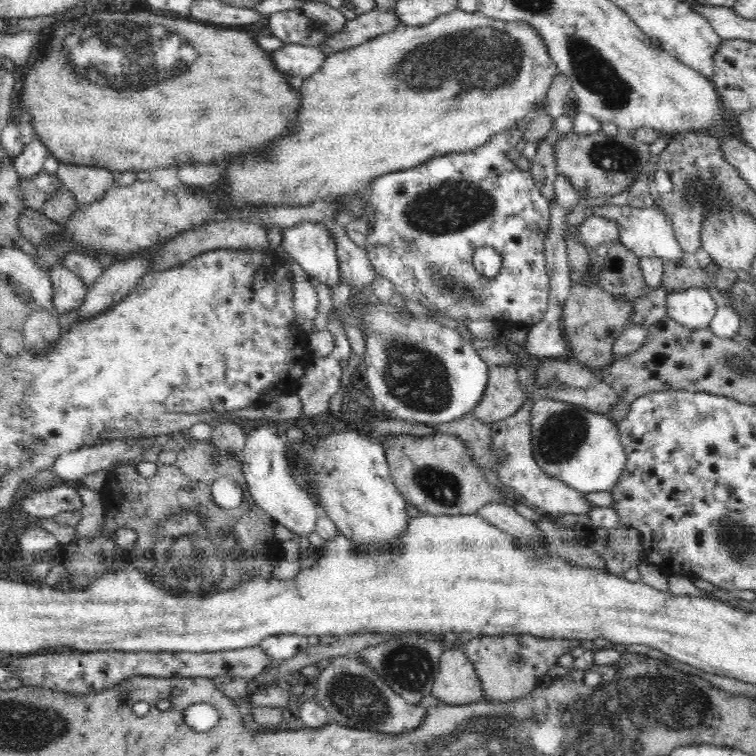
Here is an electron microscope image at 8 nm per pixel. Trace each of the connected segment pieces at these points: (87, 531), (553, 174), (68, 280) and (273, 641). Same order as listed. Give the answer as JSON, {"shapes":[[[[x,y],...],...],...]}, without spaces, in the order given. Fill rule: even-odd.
{"shapes":[[[[76,483],[75,487],[82,497],[83,517],[75,526],[76,538],[74,540],[78,537],[95,537],[103,531],[105,517],[101,493],[90,490],[81,483]]],[[[545,138],[537,144],[537,153],[530,173],[538,191],[552,203],[556,197],[555,180],[559,174],[555,167],[555,149]]],[[[55,267],[49,275],[53,290],[52,312],[61,315],[78,309],[89,289],[85,282],[76,273],[62,267]]],[[[276,634],[266,636],[265,639],[260,640],[258,647],[262,651],[274,659],[275,664],[288,660],[302,652],[308,646],[308,639],[306,636],[300,634]]]]}

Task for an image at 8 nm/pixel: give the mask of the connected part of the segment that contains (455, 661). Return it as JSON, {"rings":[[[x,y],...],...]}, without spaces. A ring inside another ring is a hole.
{"rings":[[[460,647],[446,648],[441,656],[440,673],[434,682],[432,696],[444,705],[464,705],[484,700],[481,681],[476,675],[473,664],[467,659]]]}

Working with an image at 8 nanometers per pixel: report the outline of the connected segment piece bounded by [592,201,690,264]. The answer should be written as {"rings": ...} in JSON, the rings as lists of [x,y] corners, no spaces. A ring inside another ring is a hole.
{"rings":[[[599,201],[592,206],[592,215],[616,221],[620,234],[615,242],[623,244],[628,251],[632,251],[640,258],[654,256],[673,264],[690,261],[689,256],[682,251],[676,241],[671,218],[666,216],[664,210],[655,205],[651,208],[636,208],[634,205],[619,205],[615,201]]]}

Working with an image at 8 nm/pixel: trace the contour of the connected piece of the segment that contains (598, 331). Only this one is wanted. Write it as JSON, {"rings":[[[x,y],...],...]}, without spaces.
{"rings":[[[590,282],[573,285],[561,320],[570,345],[569,354],[583,366],[603,373],[614,358],[613,344],[618,340],[618,336],[632,325],[629,321],[632,309],[632,302],[615,298],[596,284]]]}

